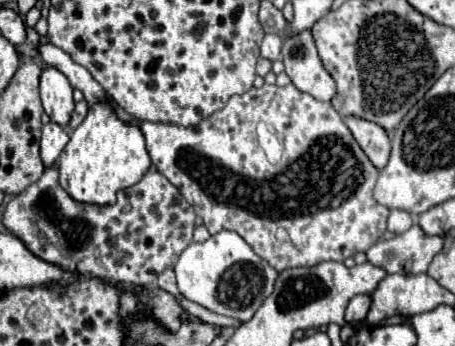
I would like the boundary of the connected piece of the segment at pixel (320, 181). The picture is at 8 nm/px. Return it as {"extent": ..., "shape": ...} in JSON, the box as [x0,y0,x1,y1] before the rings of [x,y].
{"extent":[37,42,389,270],"shape":[[[41,42],[37,44],[37,52],[45,66],[63,72],[69,84],[83,92],[87,104],[93,106],[109,102],[121,122],[141,128],[151,164],[179,188],[183,198],[193,206],[195,214],[203,218],[209,234],[235,230],[255,250],[255,254],[269,262],[275,270],[315,266],[325,260],[343,262],[357,252],[367,252],[383,236],[389,208],[377,206],[373,198],[377,170],[367,160],[365,152],[359,148],[331,102],[319,102],[313,96],[299,92],[293,84],[285,88],[263,84],[261,88],[251,88],[241,96],[233,96],[225,108],[189,128],[165,122],[147,122],[119,108],[105,94],[101,84],[83,66],[75,64],[61,48],[51,42]]]}

